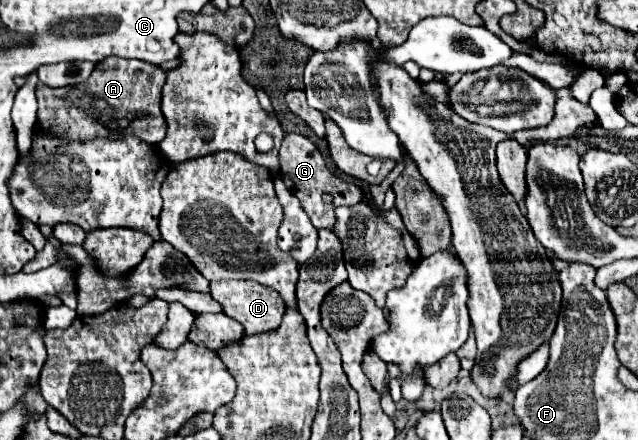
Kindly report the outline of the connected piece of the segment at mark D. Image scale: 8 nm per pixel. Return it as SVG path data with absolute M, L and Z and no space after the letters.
M222 280L222 282L212 282L210 290L212 290L212 298L222 306L224 314L238 320L244 326L246 336L276 330L282 322L286 304L282 302L282 298L278 296L276 290L270 290L268 286L262 286L260 282L254 282L254 280Z

